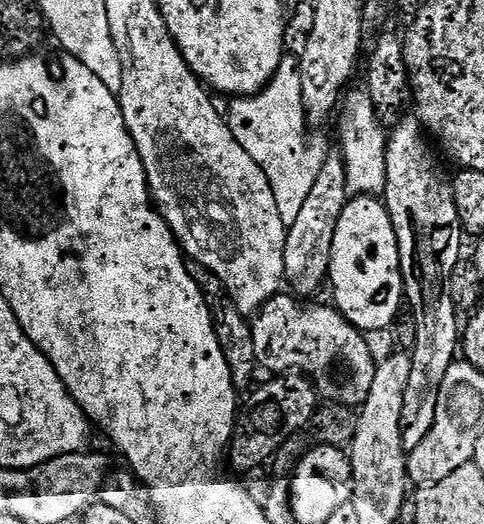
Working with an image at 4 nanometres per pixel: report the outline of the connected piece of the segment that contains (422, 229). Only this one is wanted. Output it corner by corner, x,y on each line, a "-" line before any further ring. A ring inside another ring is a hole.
419,126
399,127
388,137
386,185
382,199
398,237
404,298
407,306
412,306
412,315
416,318
416,344
410,348
412,368
410,381
406,381
404,386
400,422
402,445
405,452
409,452
418,449
422,437
430,433
430,425
434,425
442,377
458,355
457,308
450,298
450,280
454,269
462,262
462,228
449,176
440,172
440,167
428,148
429,140
422,134

